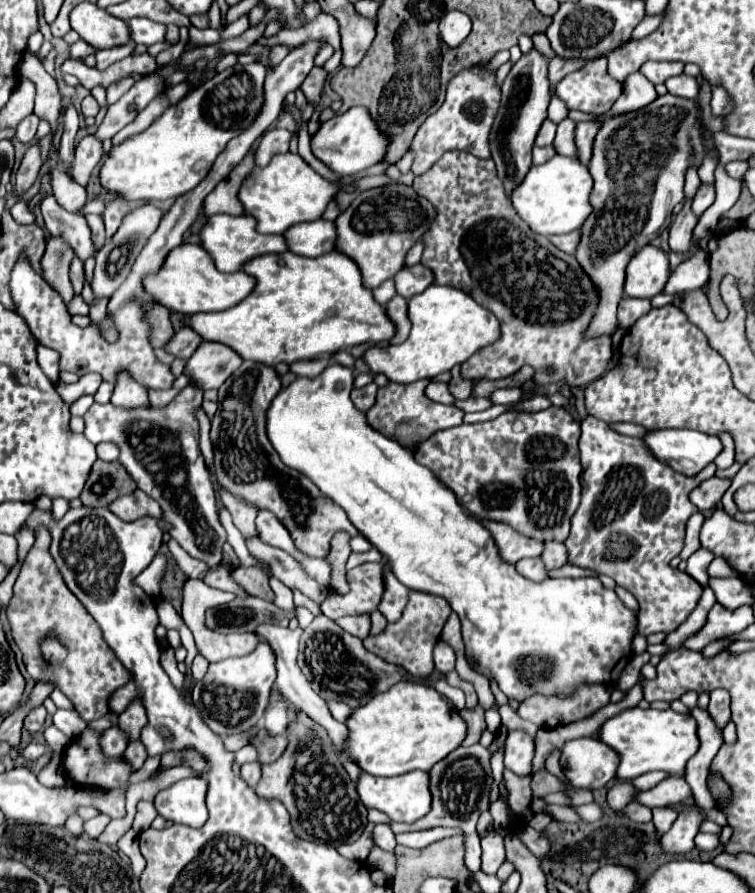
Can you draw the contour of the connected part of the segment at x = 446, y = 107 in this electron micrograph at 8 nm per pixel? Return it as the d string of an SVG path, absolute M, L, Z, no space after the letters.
M477 63L459 71L447 85L447 95L443 105L425 119L417 129L409 151L415 153L411 173L423 175L445 151L463 149L475 157L489 159L489 133L501 105L501 87L495 81L495 71L487 71L487 63Z

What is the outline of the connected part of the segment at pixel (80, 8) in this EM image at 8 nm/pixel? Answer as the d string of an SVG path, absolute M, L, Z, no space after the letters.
M89 1L77 5L69 13L69 21L71 27L81 35L81 39L95 49L109 49L129 41L127 23Z

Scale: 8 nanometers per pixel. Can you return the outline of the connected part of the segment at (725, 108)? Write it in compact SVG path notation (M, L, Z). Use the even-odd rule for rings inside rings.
M715 87L711 93L711 113L713 115L727 115L731 111L731 101L723 87Z

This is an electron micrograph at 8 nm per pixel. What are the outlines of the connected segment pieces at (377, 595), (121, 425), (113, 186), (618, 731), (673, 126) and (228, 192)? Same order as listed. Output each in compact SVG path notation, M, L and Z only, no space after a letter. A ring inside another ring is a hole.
M365 563L347 573L347 583L351 591L347 595L329 595L321 603L323 615L329 619L339 619L345 615L361 615L377 609L385 591L385 563Z
M187 385L179 391L179 395L165 405L165 409L157 407L115 407L115 405L99 405L93 403L91 409L83 415L85 419L85 437L91 443L111 441L119 447L119 463L129 471L133 481L137 483L137 489L145 491L149 497L153 497L161 509L163 509L163 523L171 525L169 535L177 539L177 543L195 559L201 559L207 563L207 567L217 567L223 559L223 545L227 541L227 533L219 521L217 503L215 503L215 491L209 479L209 471L203 463L203 455L199 451L199 421L197 421L197 409L203 401L203 391L195 389L193 385Z
M249 63L249 65L237 65L235 69L225 69L217 73L211 81L201 85L199 89L193 89L181 99L177 105L169 107L149 129L127 137L121 145L111 147L107 153L101 171L99 171L99 183L109 193L117 193L123 201L165 201L175 199L191 189L195 189L203 179L205 173L209 173L213 161L225 149L225 145L237 137L243 129L247 129L263 105L263 81L267 75L267 67L263 63Z
M625 709L601 725L599 739L619 753L621 761L615 777L621 781L631 781L649 771L667 771L673 777L683 777L687 761L699 749L695 719L691 715L675 713L673 709Z
M669 93L657 97L653 105L647 105L645 109L637 109L633 113L623 113L621 117L611 117L611 113L601 115L601 129L597 131L597 137L593 141L593 157L589 163L589 173L593 177L593 213L589 221L585 221L585 225L581 227L581 241L575 249L575 259L579 261L581 269L585 269L585 273L589 275L599 295L599 305L583 337L613 337L619 331L617 303L623 297L625 267L641 247L645 247L653 237L659 235L657 231L663 229L667 215L673 213L673 207L685 199L685 171L693 161L699 165L703 159L705 147L701 141L701 123L697 121L697 115L699 107L695 101L673 97ZM689 141L695 149L695 159L691 159L689 155Z
M247 153L243 157L243 161L239 165L235 165L229 173L229 177L225 181L221 181L221 185L217 185L217 189L213 189L213 193L209 193L205 197L205 205L203 205L203 215L211 217L215 213L227 213L227 215L241 215L243 207L237 199L239 187L245 179L245 173L249 175L249 171L255 167L255 155Z

